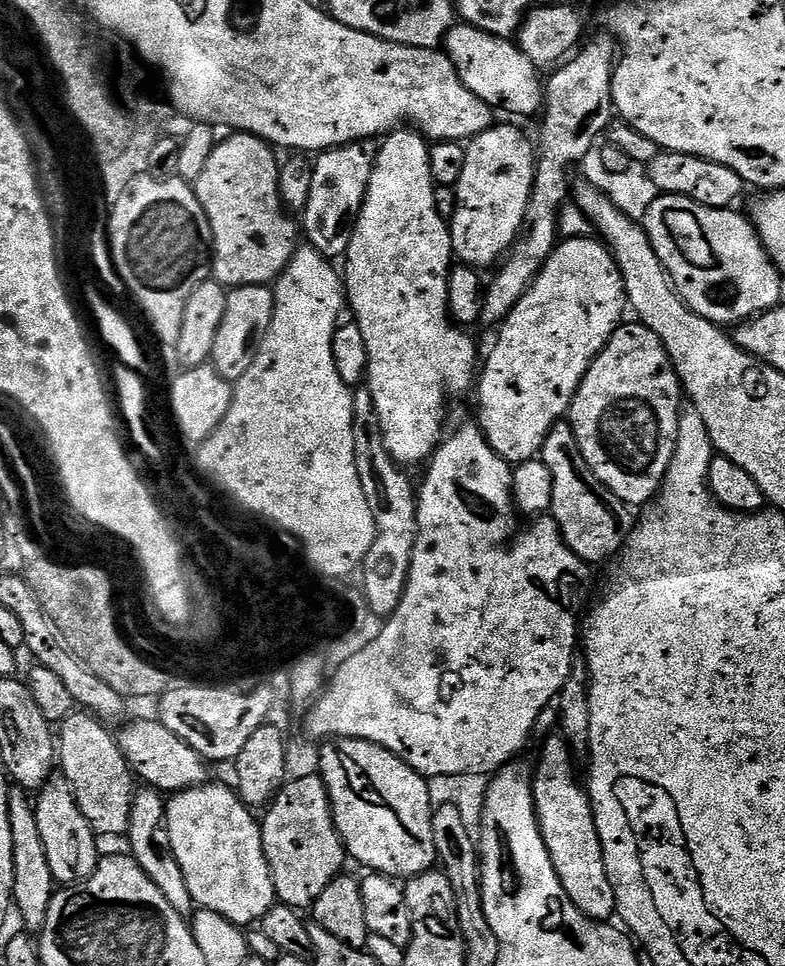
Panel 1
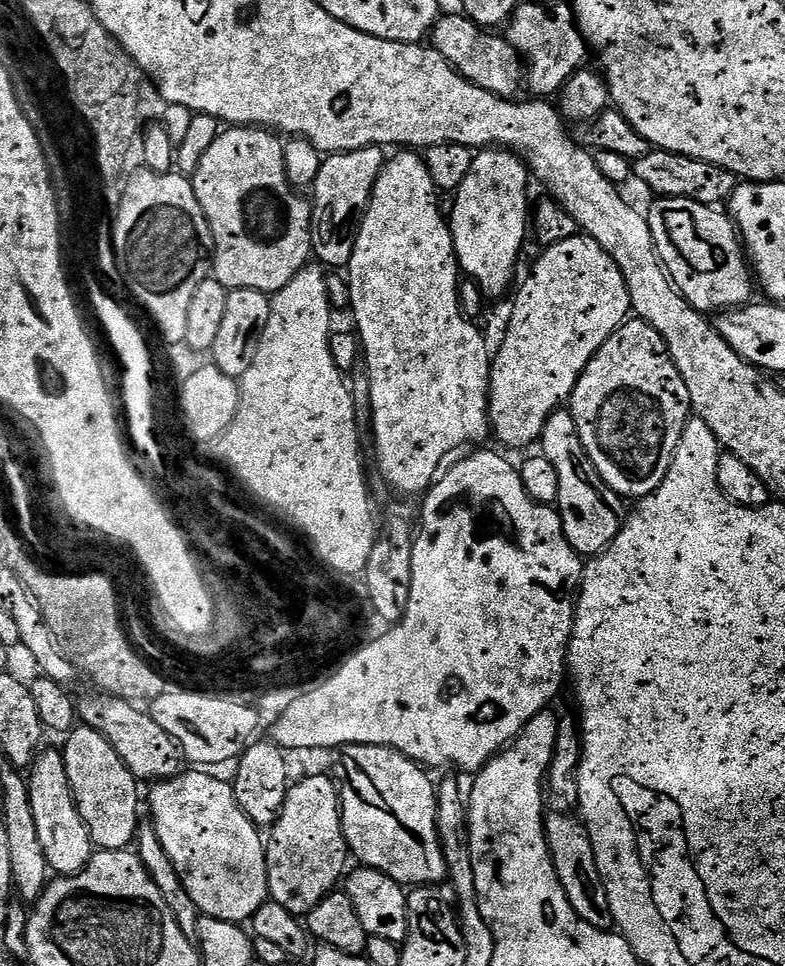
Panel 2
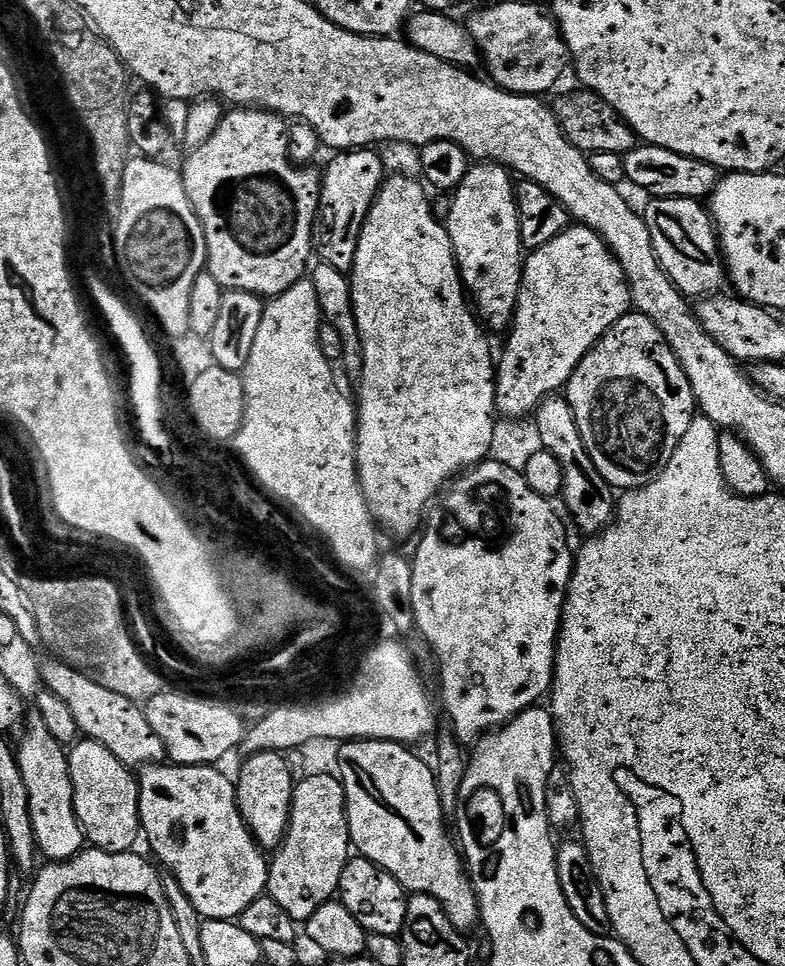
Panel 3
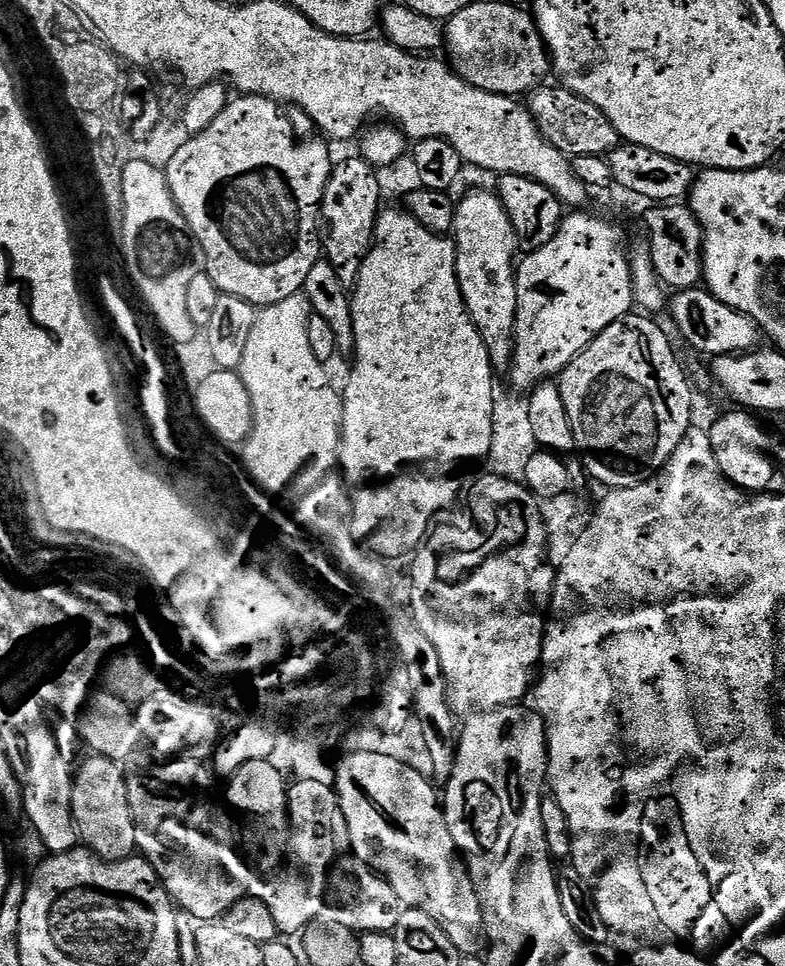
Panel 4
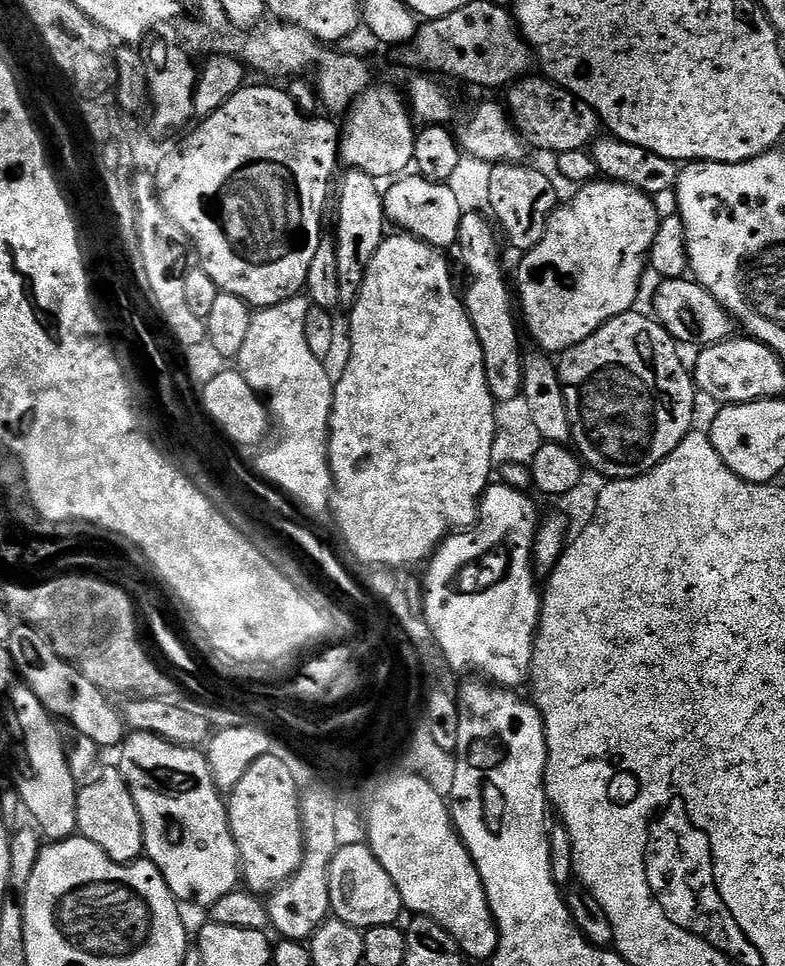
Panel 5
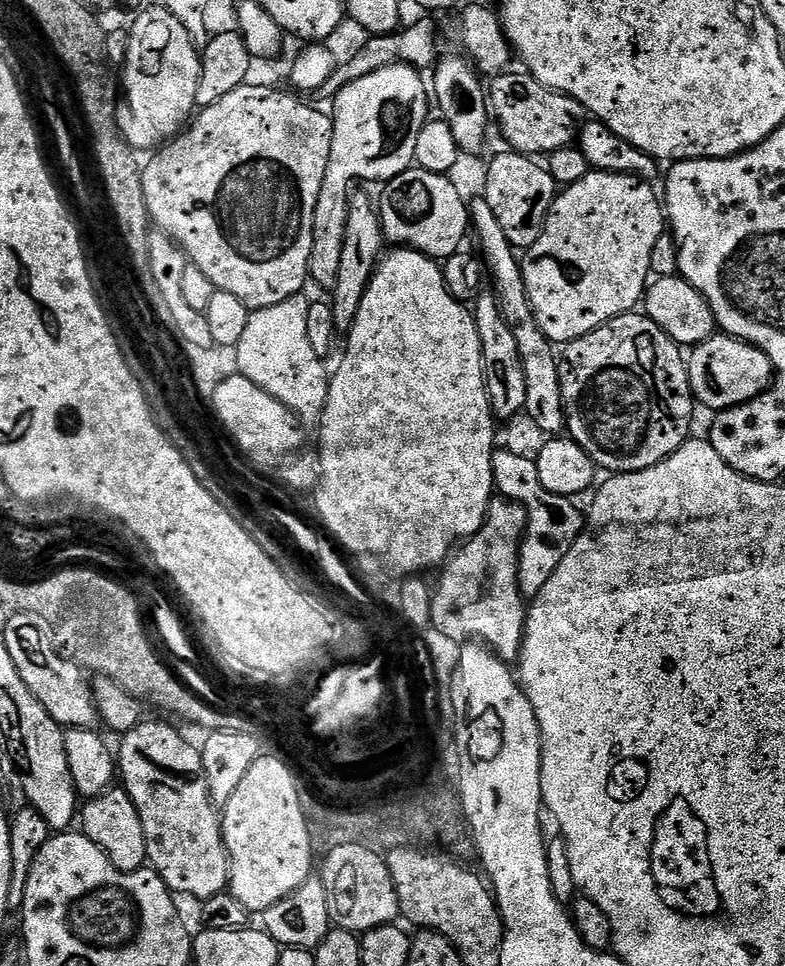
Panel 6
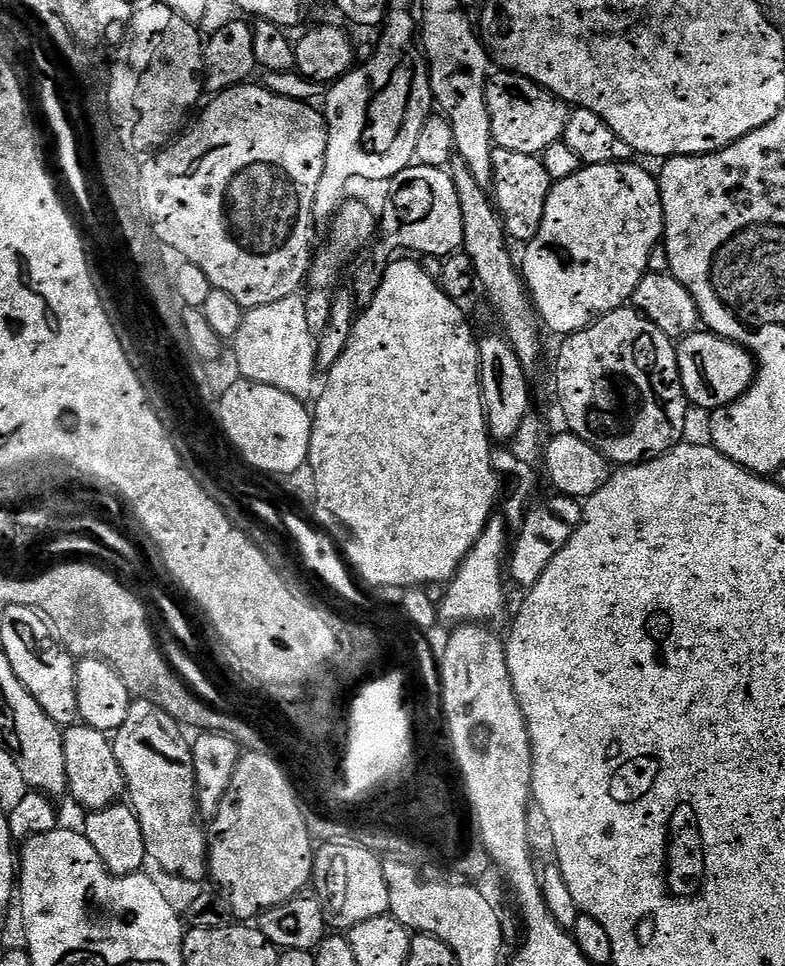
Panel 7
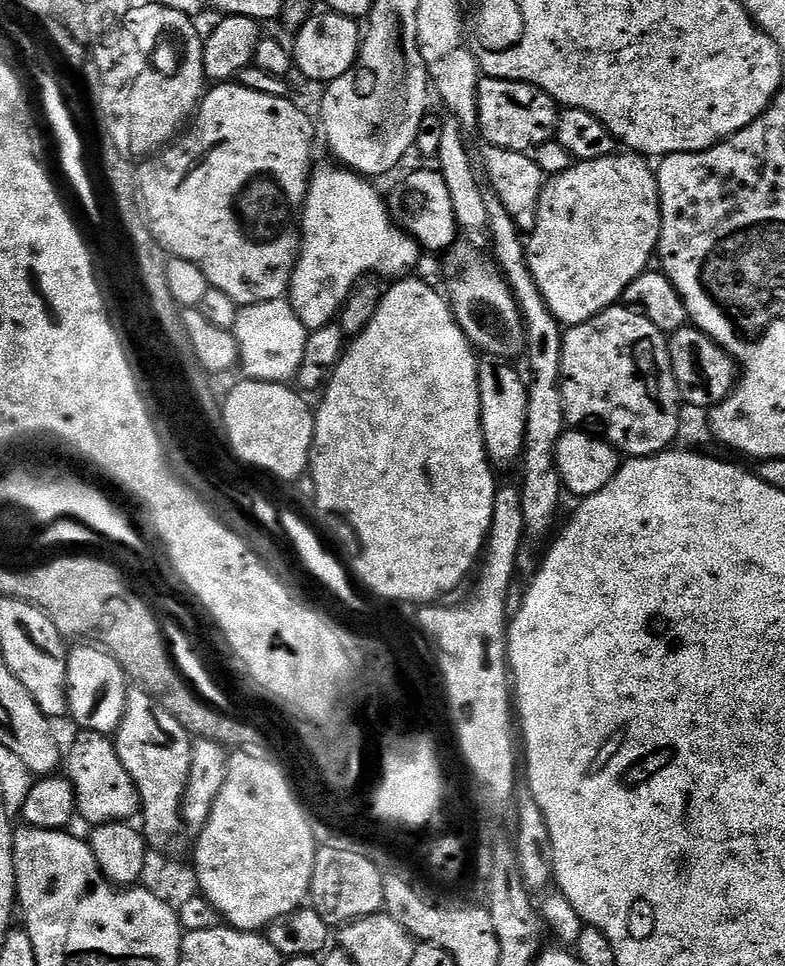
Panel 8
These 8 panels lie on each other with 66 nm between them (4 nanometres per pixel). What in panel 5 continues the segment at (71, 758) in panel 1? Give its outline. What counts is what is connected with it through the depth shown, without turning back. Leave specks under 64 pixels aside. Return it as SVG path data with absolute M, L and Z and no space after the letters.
M119 767L102 768L99 769L100 777L98 772L95 779L88 782L93 784L85 788L83 785L76 793L76 827L79 835L94 842L94 846L98 846L98 850L102 850L114 862L132 864L145 855L142 818L138 818L138 806L134 806L134 798Z

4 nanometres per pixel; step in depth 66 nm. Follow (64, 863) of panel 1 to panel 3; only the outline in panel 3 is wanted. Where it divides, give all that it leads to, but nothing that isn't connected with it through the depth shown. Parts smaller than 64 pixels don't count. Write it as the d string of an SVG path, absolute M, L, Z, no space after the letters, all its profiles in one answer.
M29 715L26 727L19 737L20 748L15 749L16 761L22 770L22 779L26 781L26 791L30 794L30 822L34 822L36 847L48 855L52 862L68 860L76 856L85 847L84 832L74 810L74 790L68 773L68 752L65 745L58 743L54 734L46 730L42 718Z

